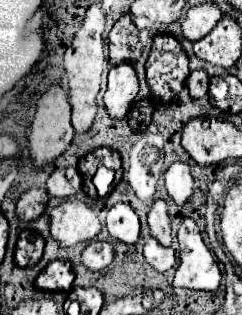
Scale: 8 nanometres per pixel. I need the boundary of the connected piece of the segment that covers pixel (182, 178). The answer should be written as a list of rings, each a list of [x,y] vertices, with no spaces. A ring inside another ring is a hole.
[[[173,163],[167,171],[165,171],[165,187],[169,197],[175,201],[175,205],[183,207],[191,195],[193,195],[193,179],[191,179],[191,171],[187,163]]]

